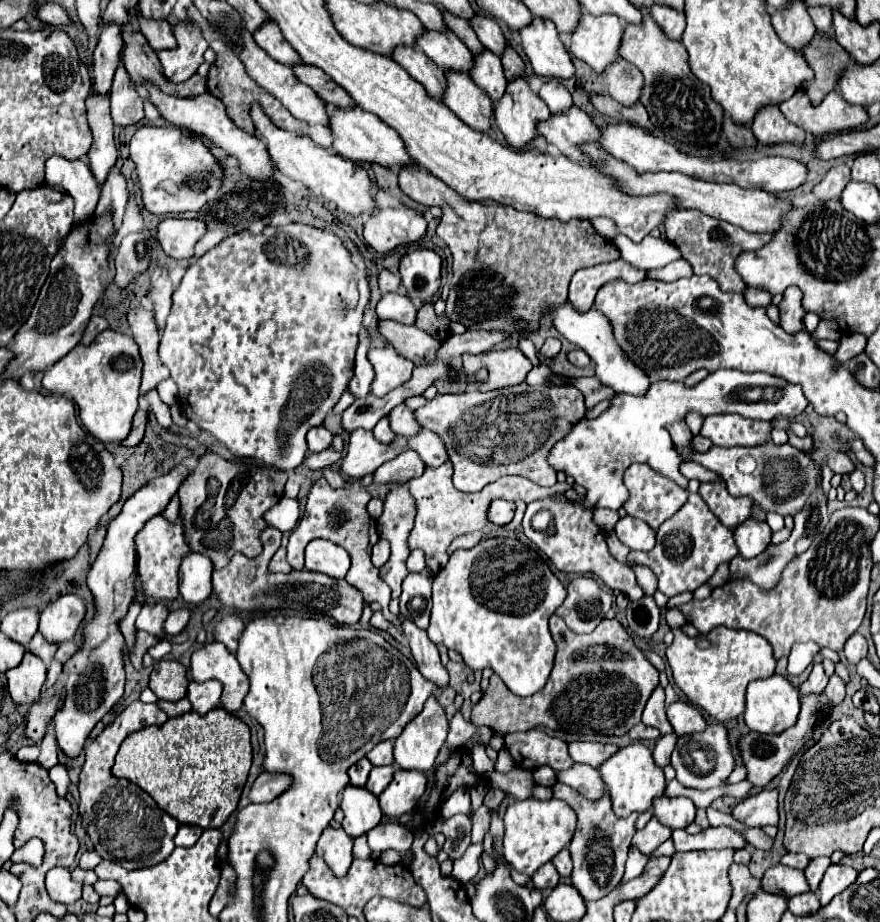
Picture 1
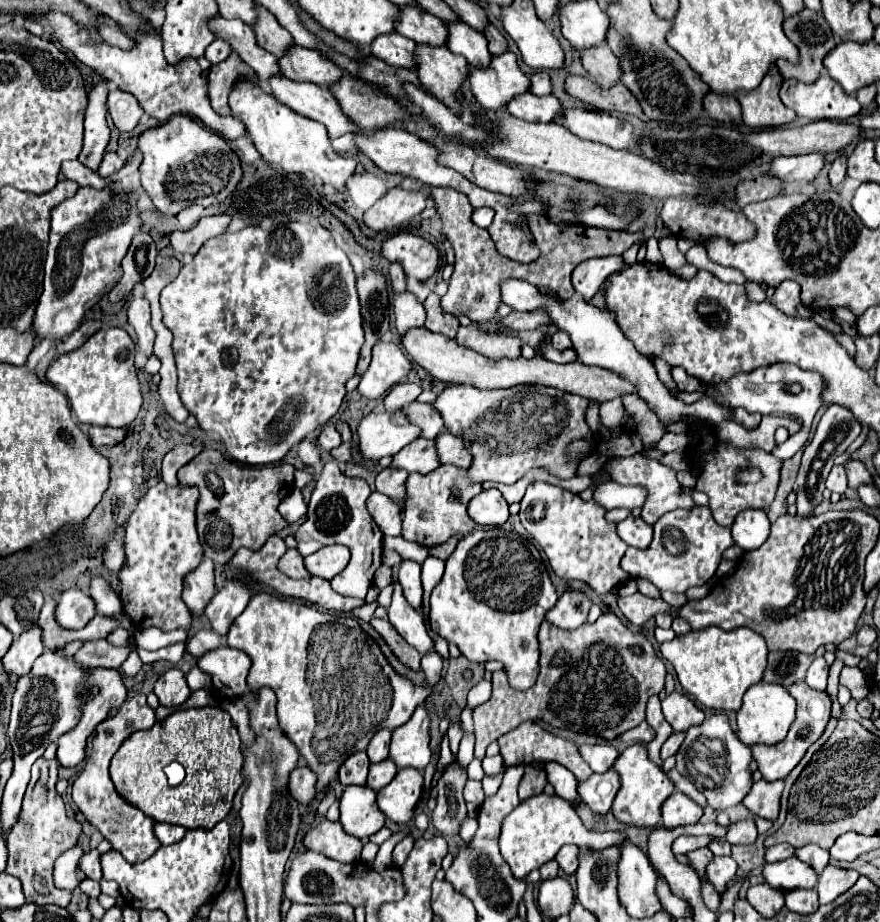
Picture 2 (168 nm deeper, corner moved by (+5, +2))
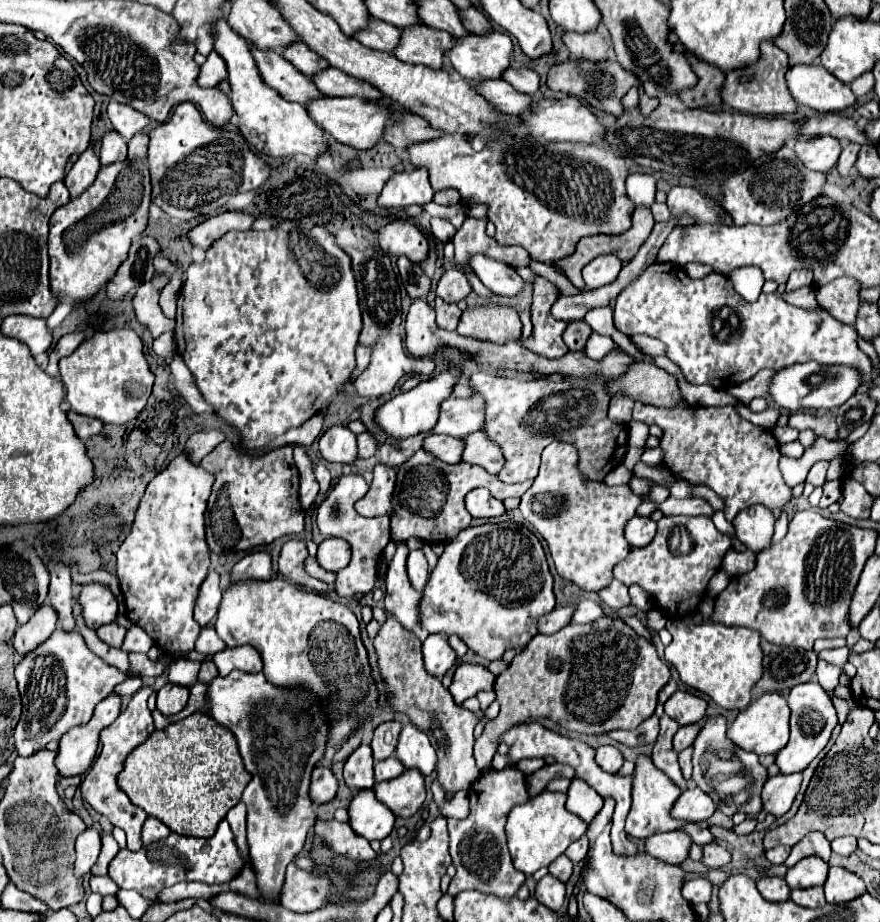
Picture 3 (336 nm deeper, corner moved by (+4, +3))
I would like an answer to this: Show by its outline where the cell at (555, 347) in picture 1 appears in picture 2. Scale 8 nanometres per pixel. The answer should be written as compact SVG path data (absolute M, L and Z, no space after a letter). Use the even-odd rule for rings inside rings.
M556 331L552 335L552 347L558 349L558 351L564 351L564 349L570 349L570 335L568 333L562 333L562 331Z

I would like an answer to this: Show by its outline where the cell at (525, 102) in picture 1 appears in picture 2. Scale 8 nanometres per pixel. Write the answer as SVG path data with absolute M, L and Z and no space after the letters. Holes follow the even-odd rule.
M512 51L492 55L492 61L486 69L470 67L468 83L476 101L488 111L504 109L514 95L526 93L530 87L530 81L520 71Z

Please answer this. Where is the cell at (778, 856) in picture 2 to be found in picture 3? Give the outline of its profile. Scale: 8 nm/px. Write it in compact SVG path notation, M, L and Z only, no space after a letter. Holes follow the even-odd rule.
M777 846L777 848L767 850L765 856L767 856L767 860L769 860L771 864L783 864L785 858L789 856L789 852L791 852L791 848L787 848L787 846Z

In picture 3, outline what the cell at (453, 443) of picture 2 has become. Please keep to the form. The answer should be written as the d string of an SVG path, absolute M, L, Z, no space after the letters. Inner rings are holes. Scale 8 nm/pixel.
M473 432L463 438L463 462L477 464L485 468L489 474L495 474L503 466L503 456L483 432Z

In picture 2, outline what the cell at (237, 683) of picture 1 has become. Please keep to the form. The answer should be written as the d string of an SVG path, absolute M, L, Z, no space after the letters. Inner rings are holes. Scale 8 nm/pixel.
M218 647L214 651L208 651L198 659L198 667L212 675L212 685L218 697L222 695L224 699L238 699L242 693L248 689L246 685L246 675L250 671L250 657L232 647Z

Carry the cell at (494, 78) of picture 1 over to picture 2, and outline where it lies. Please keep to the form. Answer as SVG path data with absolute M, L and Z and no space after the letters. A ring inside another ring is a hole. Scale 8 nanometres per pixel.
M448 21L448 47L452 53L464 55L470 65L474 67L488 67L490 63L490 51L486 37L480 31L470 29L464 21Z

